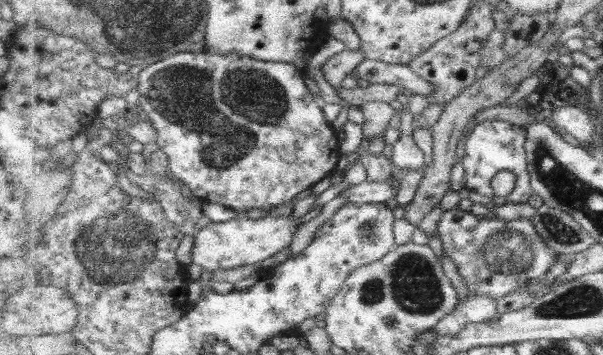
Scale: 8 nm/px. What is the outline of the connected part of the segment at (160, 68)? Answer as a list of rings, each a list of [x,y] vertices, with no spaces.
[[[183,52],[158,61],[146,68],[142,68],[139,75],[138,105],[148,115],[150,122],[157,129],[157,145],[159,149],[169,157],[169,169],[172,176],[187,185],[193,197],[199,198],[202,203],[219,203],[234,210],[246,211],[247,209],[264,209],[280,205],[280,203],[292,201],[298,193],[312,189],[322,179],[329,176],[335,169],[341,167],[344,154],[341,152],[339,136],[332,128],[332,123],[326,121],[326,115],[321,109],[321,103],[317,100],[308,85],[304,83],[305,75],[300,73],[290,63],[276,63],[274,61],[258,61],[252,57],[244,57],[242,54],[218,54],[209,52]]]

